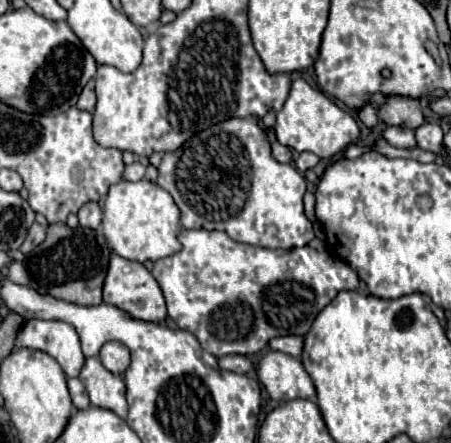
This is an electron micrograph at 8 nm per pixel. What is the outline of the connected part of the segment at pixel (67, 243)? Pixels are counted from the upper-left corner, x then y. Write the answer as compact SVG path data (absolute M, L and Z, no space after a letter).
M51 223L47 237L25 257L25 269L29 273L29 285L41 293L55 299L63 299L77 305L99 305L101 287L105 279L105 269L109 265L109 247L101 247L95 233L85 227L71 229L67 223Z

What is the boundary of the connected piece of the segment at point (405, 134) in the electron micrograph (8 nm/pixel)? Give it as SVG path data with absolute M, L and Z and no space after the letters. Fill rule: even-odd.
M385 127L385 131L381 133L383 139L399 149L413 149L415 143L415 131L407 129L407 127Z

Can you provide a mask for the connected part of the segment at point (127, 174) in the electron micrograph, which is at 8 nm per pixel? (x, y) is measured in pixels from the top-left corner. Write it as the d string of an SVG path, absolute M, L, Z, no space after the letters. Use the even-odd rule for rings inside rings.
M135 161L135 163L131 163L131 165L125 165L123 177L125 177L127 181L139 181L139 179L143 179L143 175L145 175L145 167L143 167L139 161Z

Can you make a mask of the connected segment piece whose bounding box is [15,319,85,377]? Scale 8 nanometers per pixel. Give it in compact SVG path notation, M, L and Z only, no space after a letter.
M43 319L25 321L23 329L15 339L15 347L39 349L49 353L53 359L57 359L67 377L77 377L85 363L75 327L63 321L43 321Z

